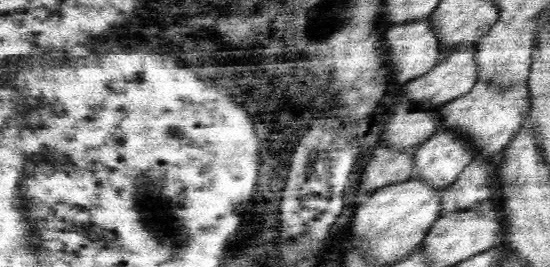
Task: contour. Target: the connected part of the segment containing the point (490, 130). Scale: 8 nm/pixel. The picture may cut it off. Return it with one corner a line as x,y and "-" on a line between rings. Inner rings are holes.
478,79
472,91
450,101
448,105
442,105
438,113
444,119
442,123
446,127
460,129
460,133
464,133
460,138
470,141
488,159
488,155
492,153
496,153
499,157
509,141
512,141
512,137
516,135
524,121
522,115
529,109
528,101
527,84
516,84
514,87
502,89
496,87
496,84
488,84

